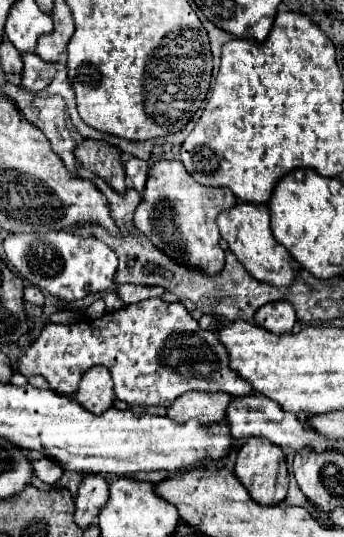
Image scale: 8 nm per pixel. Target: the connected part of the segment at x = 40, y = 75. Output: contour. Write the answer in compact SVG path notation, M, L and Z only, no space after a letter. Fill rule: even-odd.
M22 53L22 87L24 89L38 89L42 91L54 79L54 65L42 61L36 53Z

